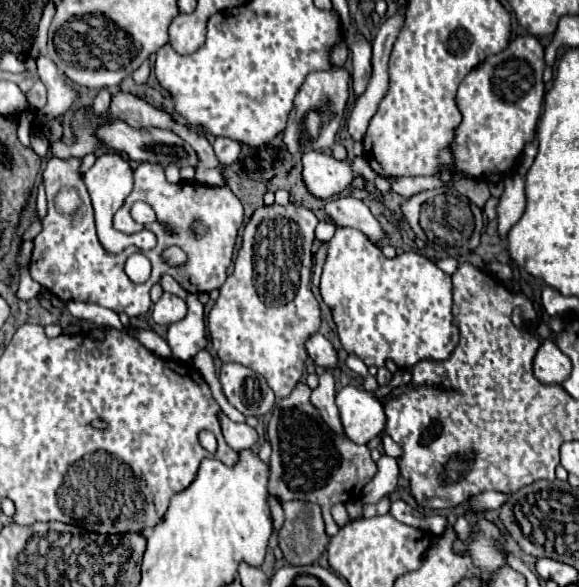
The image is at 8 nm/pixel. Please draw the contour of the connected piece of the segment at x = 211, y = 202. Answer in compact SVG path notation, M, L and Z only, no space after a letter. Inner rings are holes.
M140 163L133 171L133 178L134 191L128 195L122 209L118 209L114 215L114 229L126 235L132 235L142 229L150 229L152 233L156 233L158 237L156 247L152 251L144 251L144 255L152 263L152 281L160 281L160 277L168 273L188 293L210 293L212 289L220 289L222 283L226 281L226 275L228 275L226 269L232 261L234 239L244 219L242 203L234 195L234 191L230 187L208 187L208 185L188 183L188 181L170 183L164 175L164 167L152 165L152 163ZM134 201L148 203L156 213L156 221L148 225L138 225L130 217L130 205ZM170 245L178 245L180 249L186 251L188 255L186 267L174 269L162 261L160 253Z

